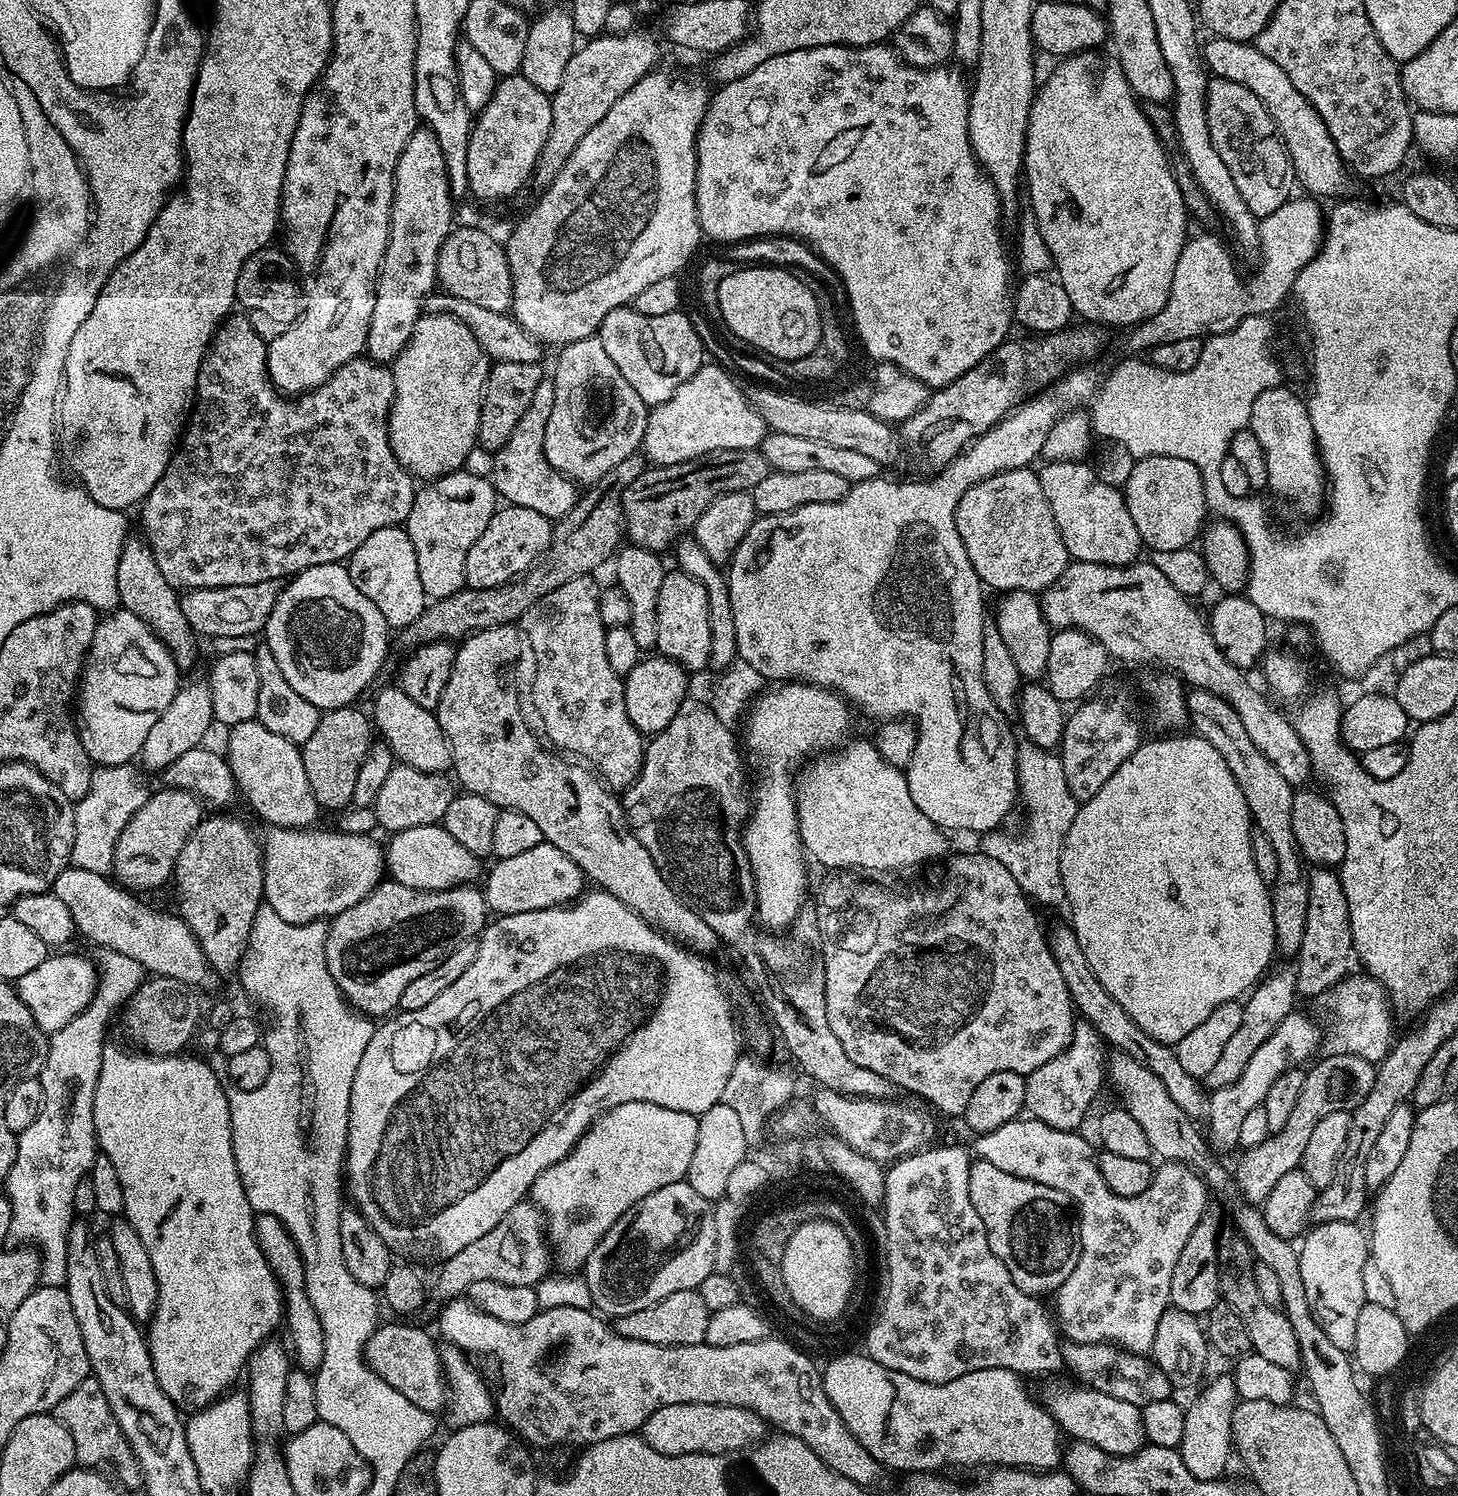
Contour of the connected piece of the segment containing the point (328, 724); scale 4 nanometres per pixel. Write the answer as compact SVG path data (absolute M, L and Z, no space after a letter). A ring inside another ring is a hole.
M349 706L325 711L314 734L310 734L300 748L302 762L306 766L306 778L310 778L310 790L321 809L343 810L352 803L354 782L358 782L358 768L374 743L373 721L367 711L359 712L358 709Z

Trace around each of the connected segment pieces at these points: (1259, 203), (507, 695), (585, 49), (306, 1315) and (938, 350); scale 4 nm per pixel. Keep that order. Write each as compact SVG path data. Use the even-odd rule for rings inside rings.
M1209 79L1206 94L1206 118L1210 126L1210 138L1214 150L1226 162L1226 170L1230 170L1230 178L1234 178L1234 186L1238 186L1238 194L1246 202L1246 206L1257 218L1266 218L1278 210L1293 195L1292 188L1296 184L1296 175L1288 157L1284 140L1278 135L1276 123L1270 118L1268 108L1246 86L1229 80Z
M503 624L490 626L473 636L464 637L456 648L450 682L446 682L446 690L442 690L442 698L434 711L450 742L451 771L456 772L458 784L460 779L459 787L464 792L473 792L486 798L497 810L509 808L527 814L538 825L538 830L542 830L545 841L558 846L558 850L562 850L566 858L570 858L584 871L585 877L591 883L592 880L596 883L593 885L597 889L618 898L618 902L634 910L634 914L642 917L651 928L656 928L689 950L701 954L714 951L716 944L718 945L714 930L710 930L710 926L702 922L695 910L683 904L678 894L674 894L674 890L666 882L666 878L662 878L658 866L654 866L654 858L650 858L650 850L646 850L646 846L638 842L638 838L628 827L624 805L618 799L617 793L591 767L573 762L551 747L543 748L536 741L535 734L528 732L526 725L520 724L520 700L504 685L504 671L519 658L520 644L522 648L522 636L517 625Z
M618 32L601 34L581 43L572 53L570 62L566 62L566 74L562 78L562 86L551 93L552 117L550 118L550 134L546 138L546 146L542 146L542 154L536 163L535 179L547 182L556 177L556 172L566 166L566 158L574 154L574 146L606 118L606 114L648 72L657 67L656 59L660 56L660 44L648 32Z
M263 1214L256 1216L256 1241L260 1243L262 1254L266 1258L266 1262L272 1267L272 1272L276 1275L276 1280L280 1283L280 1290L284 1294L284 1309L286 1311L286 1328L288 1324L288 1336L292 1339L292 1344L296 1347L296 1356L294 1352L294 1360L296 1360L301 1369L315 1370L319 1368L322 1362L322 1350L324 1349L324 1335L322 1334L322 1322L318 1318L318 1314L314 1310L314 1306L308 1297L308 1290L304 1286L304 1263L300 1257L298 1246L294 1242L294 1238L286 1230L286 1226L278 1218L266 1216Z
M884 42L868 44L865 48L839 44L778 54L750 70L750 74L717 87L717 92L711 93L704 121L696 136L696 205L700 211L701 233L707 239L709 236L712 240L721 240L724 246L761 237L792 237L811 246L836 272L839 283L844 283L844 292L852 307L852 320L856 323L861 342L868 344L871 340L884 340L884 353L878 356L879 363L890 363L900 368L920 380L929 390L944 388L956 378L962 378L966 370L974 370L986 354L1009 339L1008 327L1014 324L1014 296L1010 291L1013 265L1010 263L1009 245L1008 248L1004 245L1004 232L1000 229L1000 196L977 164L970 146L969 85L964 85L963 78L950 69L948 66L914 68L900 59L895 47Z

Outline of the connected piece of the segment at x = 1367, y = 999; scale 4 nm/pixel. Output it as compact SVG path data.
M1349 974L1339 980L1335 986L1318 997L1320 1008L1328 1019L1328 1028L1322 1032L1322 1052L1324 1056L1350 1054L1361 1056L1374 1065L1388 1057L1392 1049L1392 1016L1394 1009L1388 998L1388 991L1372 976L1367 974Z

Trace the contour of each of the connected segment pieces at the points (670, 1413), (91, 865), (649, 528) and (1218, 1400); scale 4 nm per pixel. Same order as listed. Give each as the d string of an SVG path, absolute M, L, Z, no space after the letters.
M675 1404L674 1406L662 1406L662 1410L654 1410L654 1414L646 1418L642 1435L651 1448L658 1450L658 1454L723 1456L733 1454L732 1452L742 1451L743 1453L759 1444L765 1439L766 1425L762 1417L742 1406Z
M115 764L100 766L90 778L90 790L75 801L74 807L74 846L72 847L71 863L77 868L85 868L91 872L112 872L114 862L114 846L126 830L130 818L149 798L149 789L144 789L140 776L132 764Z
M754 448L746 450L722 450L712 452L708 456L699 456L696 460L687 460L681 464L666 464L649 467L624 491L624 526L626 536L635 547L645 548L651 552L663 553L663 548L671 549L676 541L696 527L698 518L718 498L727 492L747 492L770 471L766 458Z
M1224 1374L1210 1380L1199 1389L1201 1392L1192 1401L1187 1401L1184 1410L1186 1423L1182 1429L1182 1442L1178 1451L1182 1462L1186 1462L1186 1470L1190 1470L1194 1478L1218 1480L1225 1475L1228 1459L1231 1456L1233 1459L1234 1456L1232 1415L1236 1409L1238 1397L1231 1375Z

